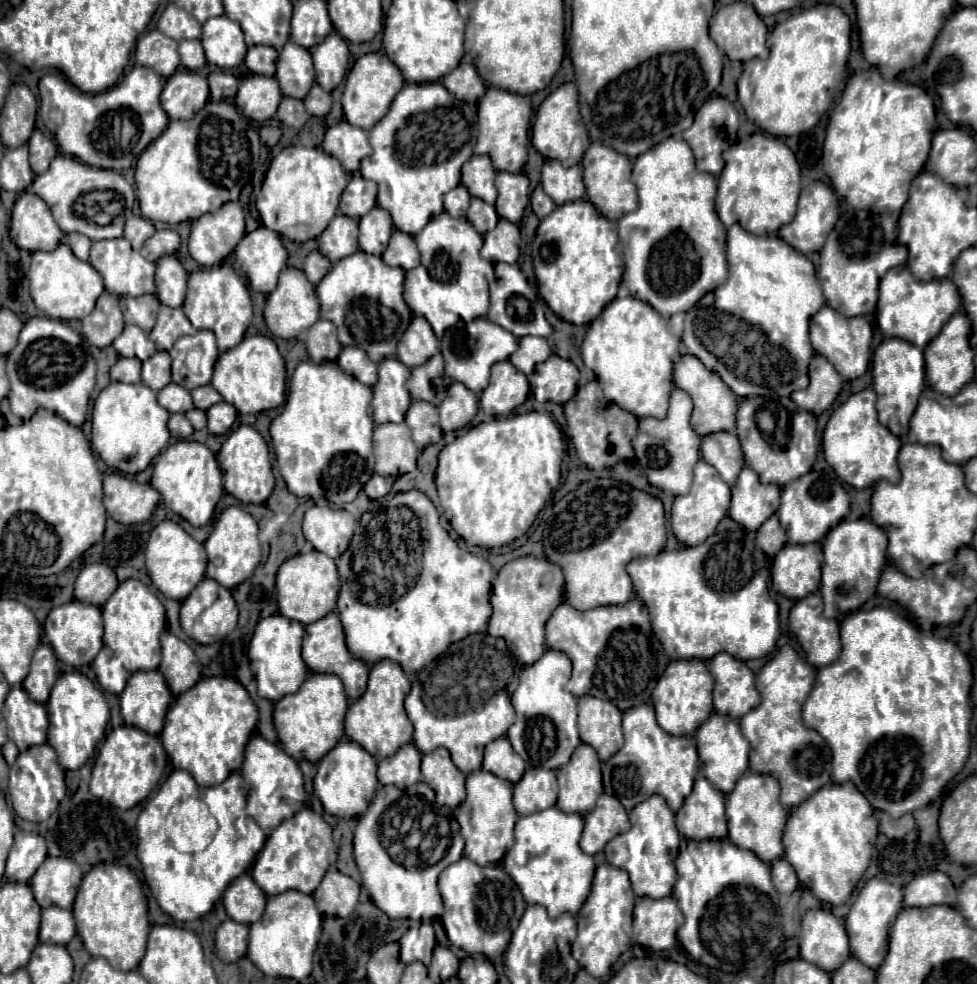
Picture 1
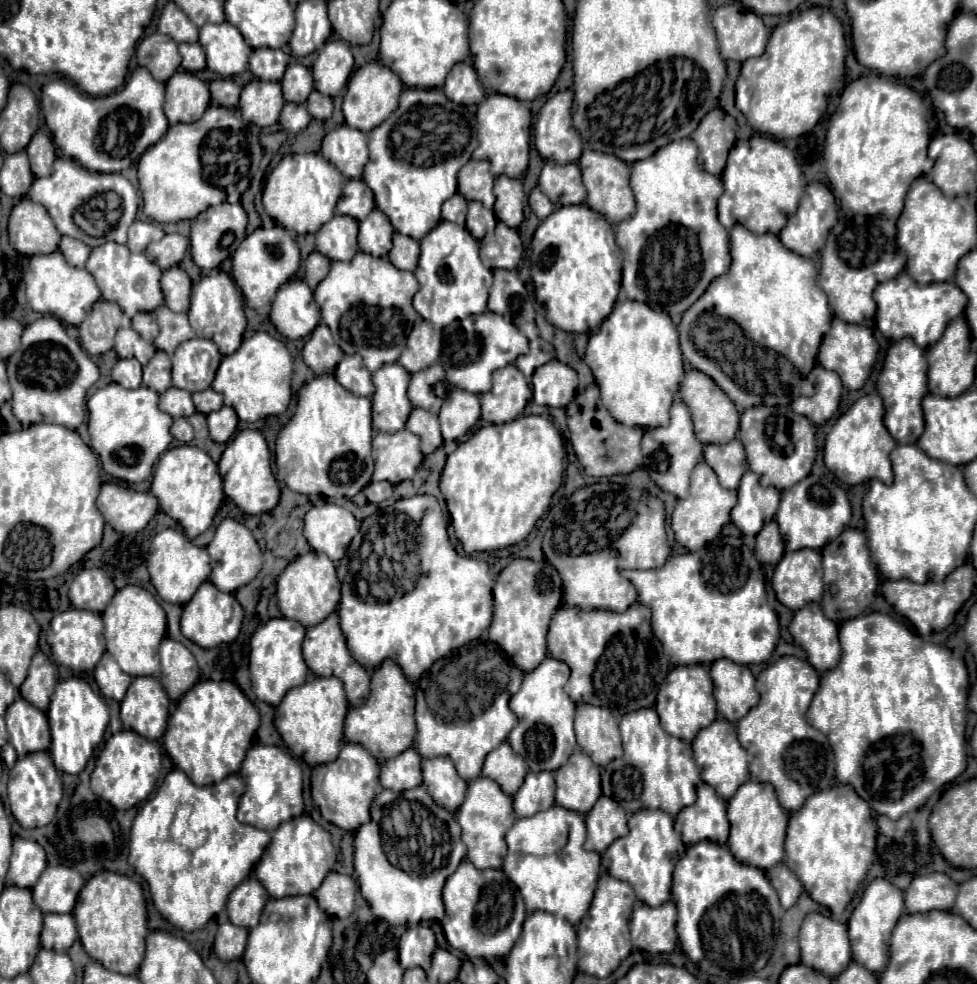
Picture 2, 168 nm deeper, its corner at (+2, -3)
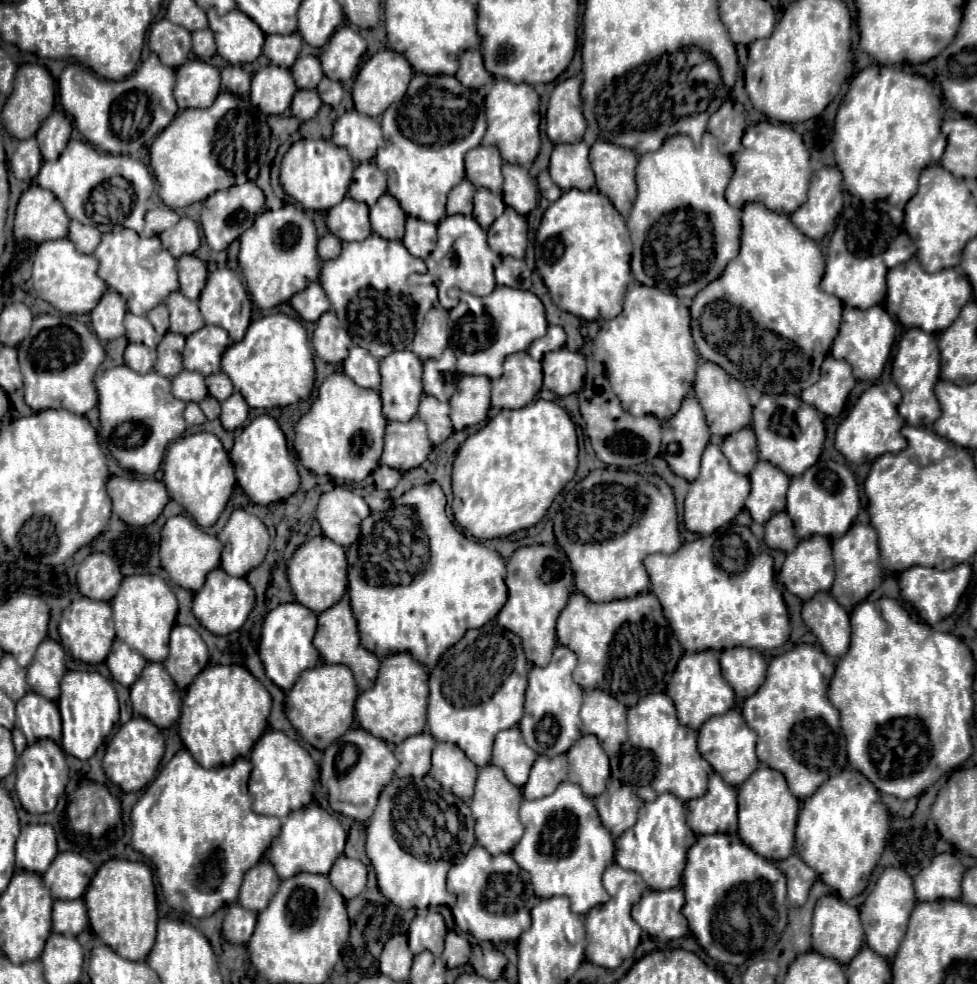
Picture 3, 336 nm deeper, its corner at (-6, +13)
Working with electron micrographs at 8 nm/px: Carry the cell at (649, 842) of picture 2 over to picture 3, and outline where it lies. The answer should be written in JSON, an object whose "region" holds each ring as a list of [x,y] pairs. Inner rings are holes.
{"region":[[[664,792],[652,802],[644,802],[638,810],[634,828],[626,831],[615,842],[615,861],[626,870],[638,872],[652,890],[668,890],[680,886],[688,849],[696,836],[684,818],[684,802],[674,794]]]}

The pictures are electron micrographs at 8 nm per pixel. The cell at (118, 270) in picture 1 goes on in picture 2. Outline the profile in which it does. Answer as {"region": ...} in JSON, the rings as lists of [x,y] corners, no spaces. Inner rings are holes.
{"region":[[[106,242],[92,250],[86,262],[86,270],[94,276],[102,298],[108,302],[116,302],[128,318],[140,312],[152,312],[164,304],[164,294],[160,290],[162,272],[144,254],[130,254],[126,262],[122,262],[122,246],[116,242]]]}

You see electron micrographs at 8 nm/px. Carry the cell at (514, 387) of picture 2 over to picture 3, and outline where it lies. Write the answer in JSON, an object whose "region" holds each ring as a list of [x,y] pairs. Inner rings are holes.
{"region":[[[528,352],[506,358],[504,374],[492,382],[494,408],[522,408],[534,400],[542,388],[542,366]]]}

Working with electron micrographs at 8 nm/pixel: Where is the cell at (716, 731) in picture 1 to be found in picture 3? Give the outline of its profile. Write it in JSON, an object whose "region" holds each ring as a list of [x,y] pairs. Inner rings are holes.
{"region":[[[732,708],[726,714],[712,716],[710,720],[704,722],[698,736],[698,750],[712,764],[712,768],[722,776],[726,784],[740,786],[758,768],[756,738],[758,738],[756,732],[752,732],[748,724],[744,724],[744,716],[740,708]]]}

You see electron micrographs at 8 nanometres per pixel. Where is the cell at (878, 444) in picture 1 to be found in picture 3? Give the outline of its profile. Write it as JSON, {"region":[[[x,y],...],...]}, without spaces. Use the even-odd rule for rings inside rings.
{"region":[[[894,382],[888,384],[872,384],[854,404],[850,414],[842,420],[836,430],[836,450],[852,464],[864,464],[876,460],[884,452],[902,452],[906,448],[906,440],[900,434],[904,426],[904,418],[898,414],[900,404],[900,390]]]}

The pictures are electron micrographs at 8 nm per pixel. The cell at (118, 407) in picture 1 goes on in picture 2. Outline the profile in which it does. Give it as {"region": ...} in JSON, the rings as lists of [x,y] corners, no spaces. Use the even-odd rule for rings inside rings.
{"region":[[[112,382],[106,388],[96,390],[88,400],[87,427],[90,432],[90,448],[100,456],[102,468],[124,482],[140,484],[152,474],[154,462],[172,442],[170,434],[172,416],[160,412],[158,392],[140,386],[136,390],[126,390]],[[126,448],[126,456],[118,456]]]}

